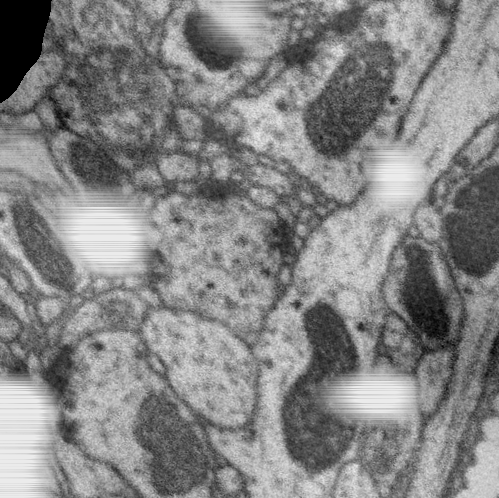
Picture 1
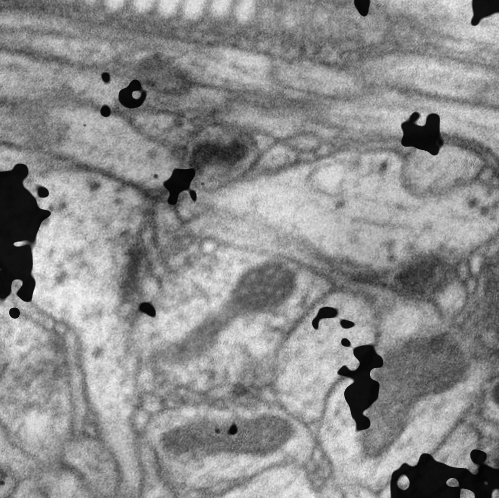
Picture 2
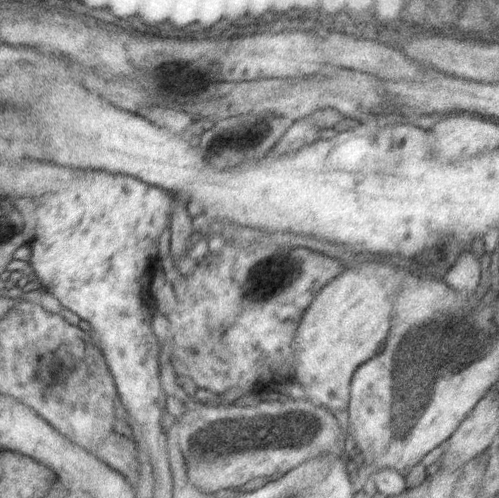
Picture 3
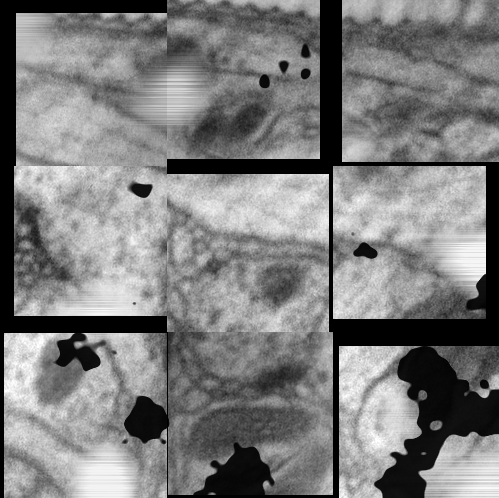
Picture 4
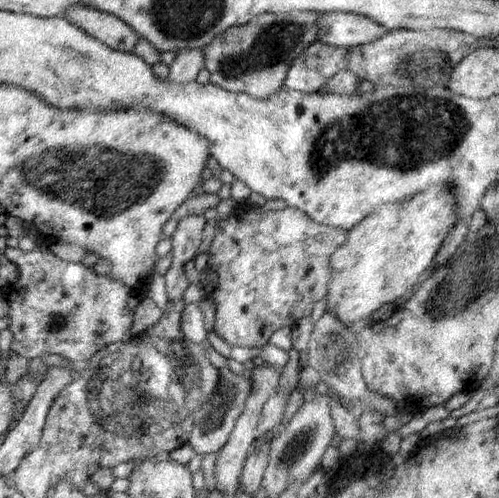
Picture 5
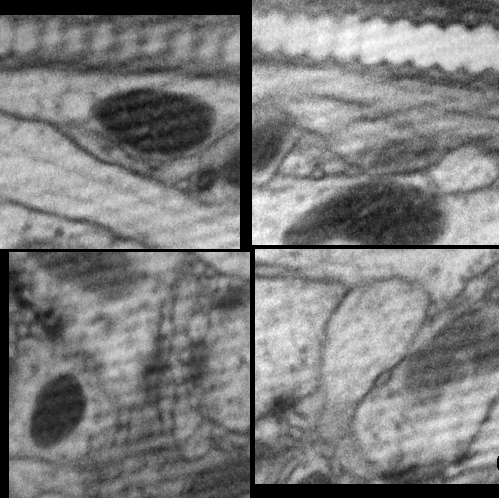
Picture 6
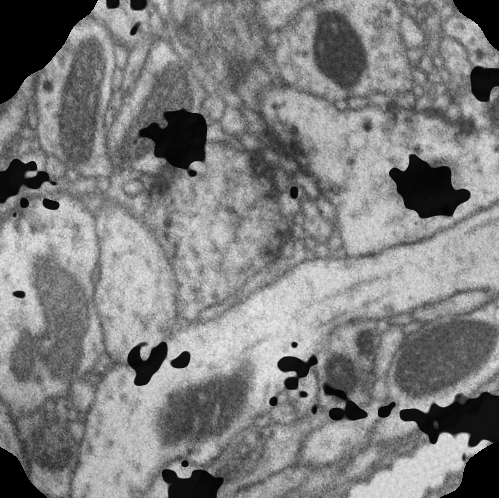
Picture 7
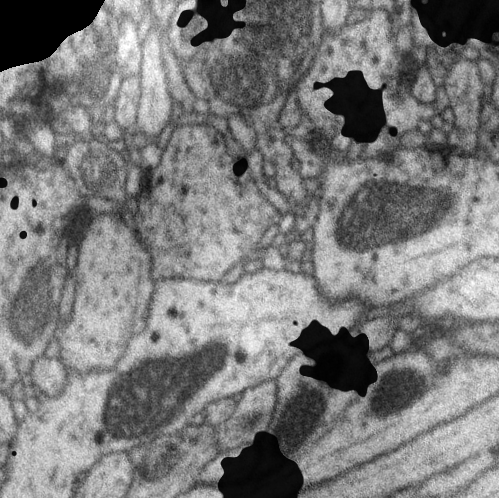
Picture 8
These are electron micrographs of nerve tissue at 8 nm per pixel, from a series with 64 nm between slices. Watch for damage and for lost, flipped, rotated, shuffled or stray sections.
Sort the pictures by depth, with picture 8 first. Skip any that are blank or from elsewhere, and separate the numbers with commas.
8, 5, 1, 6, 7, 4, 3, 2

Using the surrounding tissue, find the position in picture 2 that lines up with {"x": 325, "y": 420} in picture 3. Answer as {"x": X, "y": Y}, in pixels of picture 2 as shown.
{"x": 296, "y": 427}

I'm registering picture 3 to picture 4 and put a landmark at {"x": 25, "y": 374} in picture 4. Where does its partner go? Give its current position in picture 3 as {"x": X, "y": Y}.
{"x": 21, "y": 368}

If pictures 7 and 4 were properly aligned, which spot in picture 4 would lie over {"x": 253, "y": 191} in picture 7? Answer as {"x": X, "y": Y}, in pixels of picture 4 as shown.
{"x": 210, "y": 322}

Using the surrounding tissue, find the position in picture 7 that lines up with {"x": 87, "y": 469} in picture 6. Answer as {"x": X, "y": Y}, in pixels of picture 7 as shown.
{"x": 278, "y": 26}

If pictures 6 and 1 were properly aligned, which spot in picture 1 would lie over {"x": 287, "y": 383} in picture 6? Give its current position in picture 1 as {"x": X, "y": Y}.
{"x": 172, "y": 271}

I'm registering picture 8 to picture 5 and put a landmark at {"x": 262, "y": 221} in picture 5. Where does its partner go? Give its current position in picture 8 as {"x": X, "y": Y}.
{"x": 236, "y": 249}

